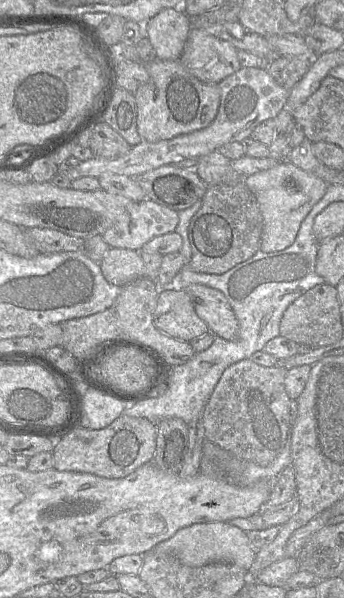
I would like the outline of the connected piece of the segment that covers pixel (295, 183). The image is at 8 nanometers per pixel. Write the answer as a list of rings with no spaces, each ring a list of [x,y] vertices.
[[[285,160],[270,169],[243,178],[258,202],[263,229],[260,250],[265,253],[286,249],[295,241],[302,221],[324,196],[328,184],[317,176]]]

